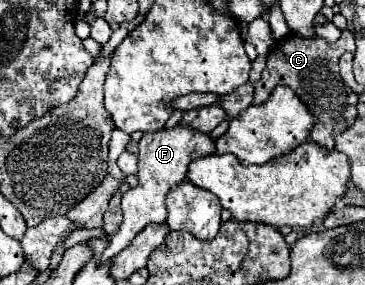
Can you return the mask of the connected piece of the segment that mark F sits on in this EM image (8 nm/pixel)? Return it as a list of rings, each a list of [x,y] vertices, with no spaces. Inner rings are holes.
[[[175,125],[153,133],[143,133],[139,141],[139,175],[137,175],[139,185],[135,189],[129,189],[121,199],[123,223],[119,231],[109,237],[109,247],[101,255],[101,263],[123,251],[135,239],[135,235],[143,231],[149,223],[163,223],[167,219],[165,195],[169,193],[169,189],[185,179],[191,161],[213,153],[215,153],[213,137],[209,133],[201,133],[187,125]],[[141,163],[143,163],[143,179],[141,179]]]

